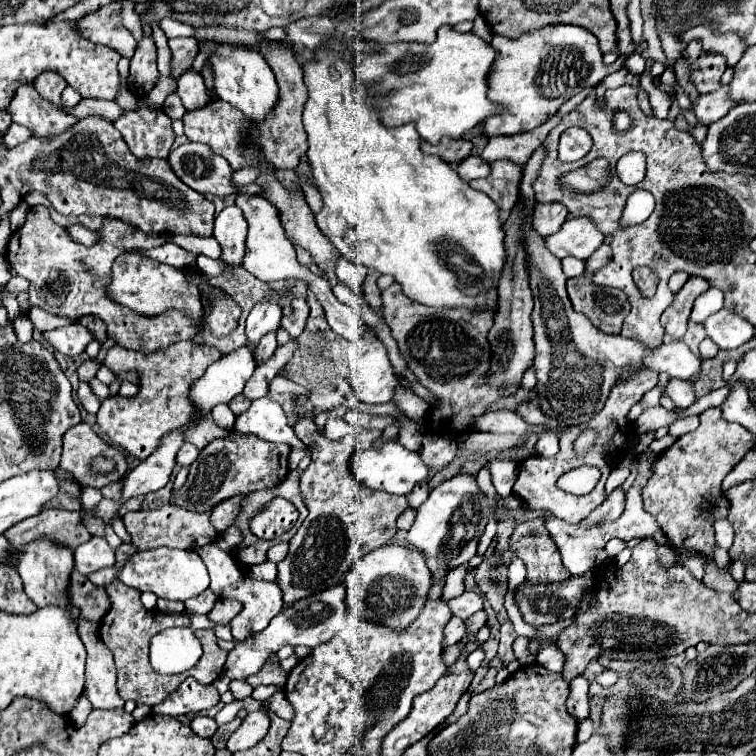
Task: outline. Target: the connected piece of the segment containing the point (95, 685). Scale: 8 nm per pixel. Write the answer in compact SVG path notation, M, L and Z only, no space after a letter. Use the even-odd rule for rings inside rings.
M93 621L79 623L81 641L87 649L85 669L85 695L93 709L121 709L125 701L119 697L115 687L115 663L107 645L97 635L99 625Z

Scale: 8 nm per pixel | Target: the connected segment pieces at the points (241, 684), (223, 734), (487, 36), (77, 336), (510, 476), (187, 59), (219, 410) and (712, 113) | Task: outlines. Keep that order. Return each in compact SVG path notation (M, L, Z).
M231 681L231 691L233 691L235 699L247 699L247 697L251 697L253 687L247 681Z
M239 717L235 718L235 721L231 721L231 723L227 723L227 725L223 725L221 729L217 729L217 733L211 737L211 741L213 741L213 745L215 745L215 749L219 751L219 749L225 749L225 741L229 739L229 735L237 729L242 723L242 719Z
M479 15L475 21L473 21L473 29L471 29L477 37L481 37L485 43L491 43L491 29L487 27L487 23L483 23L483 17Z
M67 325L67 327L57 327L53 331L45 331L43 339L49 343L51 349L75 357L85 351L87 343L93 341L93 335L83 325Z
M495 459L489 463L489 471L493 477L493 485L501 497L511 495L513 483L519 473L519 463L509 461L509 459Z
M177 37L169 39L171 49L171 77L179 81L181 69L189 69L197 55L197 41L191 37Z
M227 403L213 407L213 419L215 419L215 423L219 423L219 427L227 427L227 429L231 429L231 423L235 423L235 415L227 407Z
M723 85L717 91L699 95L695 101L691 101L691 107L697 117L697 123L709 125L713 121L719 121L731 109L731 103L727 103L727 87Z

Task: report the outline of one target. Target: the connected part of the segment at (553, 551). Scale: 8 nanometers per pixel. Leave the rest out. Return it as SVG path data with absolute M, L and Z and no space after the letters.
M541 517L515 527L511 537L511 551L515 551L517 557L525 563L527 579L531 583L551 583L569 577L569 571L563 567L559 551Z

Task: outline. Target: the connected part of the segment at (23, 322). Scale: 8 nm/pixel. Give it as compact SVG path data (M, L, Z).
M19 315L13 325L15 325L17 339L25 339L25 343L33 339L33 337L31 337L31 335L33 335L33 323L31 323L31 319L29 319L27 315Z

